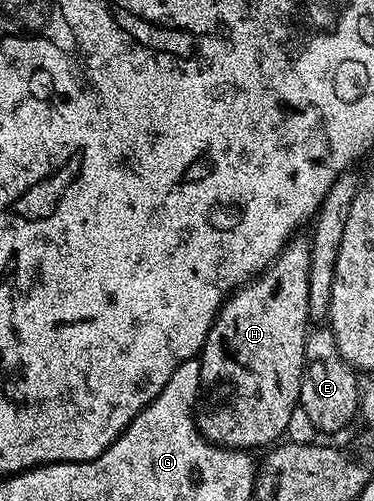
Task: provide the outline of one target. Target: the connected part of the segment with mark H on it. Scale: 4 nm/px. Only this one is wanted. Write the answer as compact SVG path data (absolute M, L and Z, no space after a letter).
M291 239L267 269L231 292L204 339L200 354L203 382L223 381L234 392L227 405L197 418L198 430L213 445L265 450L285 434L292 411L299 408L300 383L306 366L306 321L311 316L308 307L310 242L298 240Z

